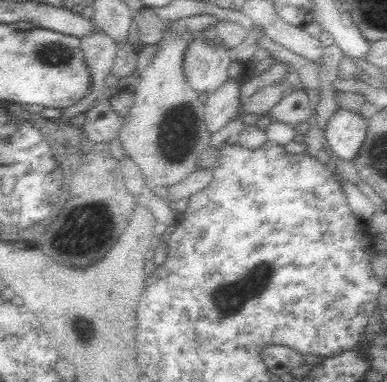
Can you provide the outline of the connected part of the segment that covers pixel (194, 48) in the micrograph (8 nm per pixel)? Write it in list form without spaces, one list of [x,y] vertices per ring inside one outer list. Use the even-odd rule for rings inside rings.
[[[202,35],[196,36],[188,45],[184,55],[184,74],[189,84],[198,94],[215,93],[229,78],[229,48],[222,45],[206,45]]]

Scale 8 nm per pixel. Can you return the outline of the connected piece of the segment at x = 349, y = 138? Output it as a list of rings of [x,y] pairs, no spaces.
[[[335,111],[326,126],[325,139],[339,164],[356,162],[366,140],[367,127],[367,120],[353,111]]]

